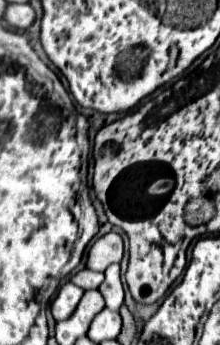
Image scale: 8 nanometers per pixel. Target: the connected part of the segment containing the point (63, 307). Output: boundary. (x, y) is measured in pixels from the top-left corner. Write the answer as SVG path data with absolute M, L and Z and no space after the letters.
M66 283L66 285L58 291L56 299L52 301L52 307L50 307L52 317L54 317L56 321L68 319L68 317L74 313L78 301L82 299L82 293L84 293L84 291L80 291L80 287L76 287L76 285L72 285L72 283Z

